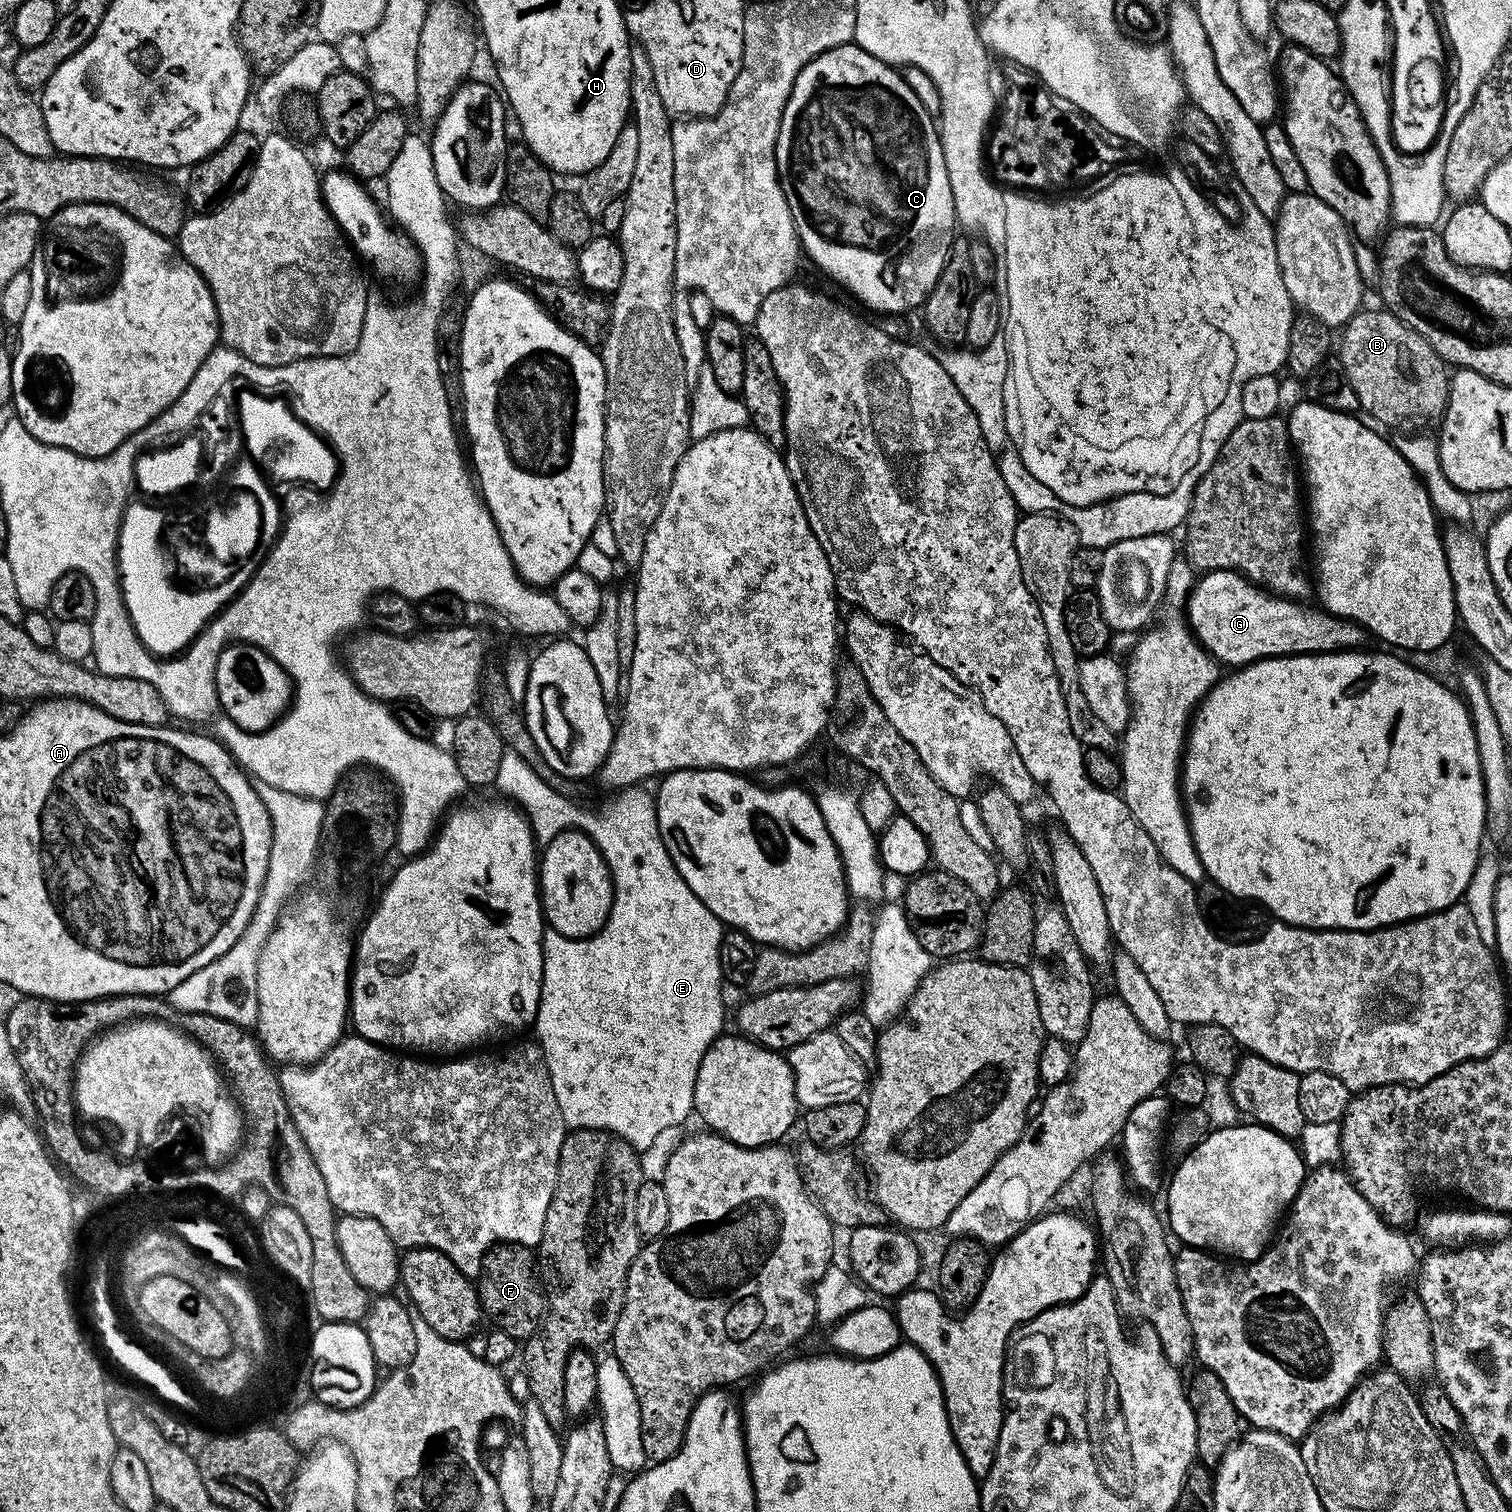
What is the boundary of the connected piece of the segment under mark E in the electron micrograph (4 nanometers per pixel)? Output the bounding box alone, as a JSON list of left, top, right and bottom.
[495,751,726,1150]

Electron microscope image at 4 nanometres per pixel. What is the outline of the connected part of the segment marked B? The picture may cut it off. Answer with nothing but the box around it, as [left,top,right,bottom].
[1338,310,1449,425]

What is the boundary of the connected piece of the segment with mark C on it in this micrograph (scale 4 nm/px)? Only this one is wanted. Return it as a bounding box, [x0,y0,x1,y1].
[776,42,958,314]

